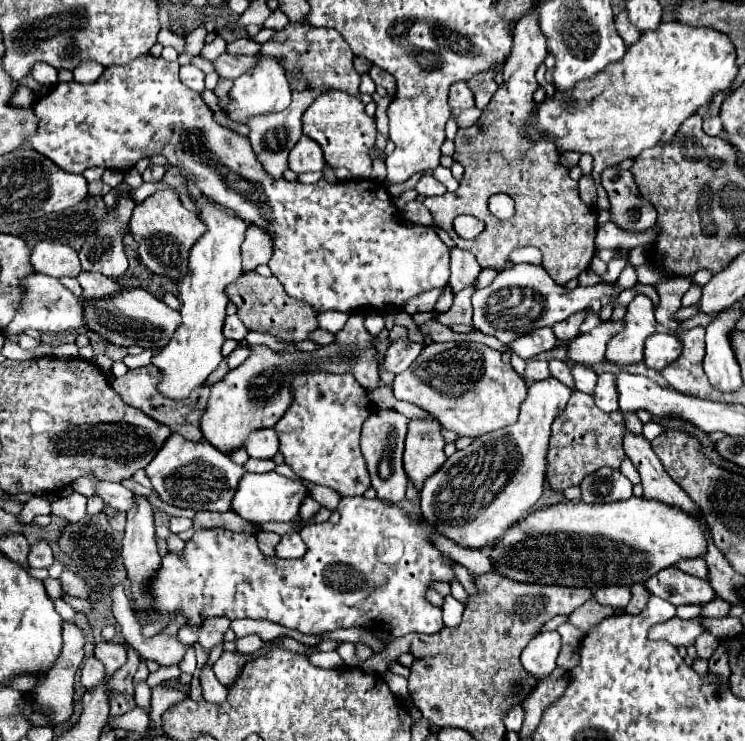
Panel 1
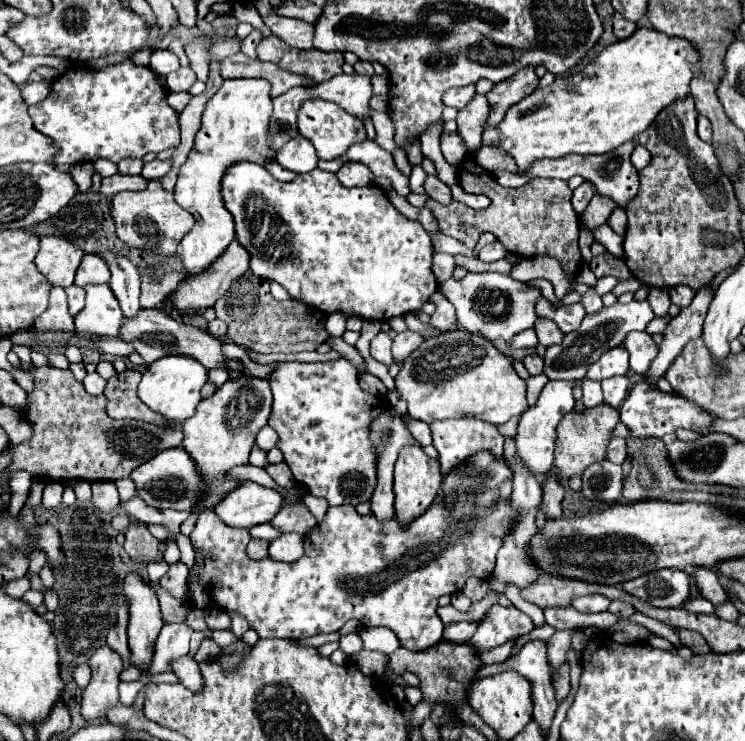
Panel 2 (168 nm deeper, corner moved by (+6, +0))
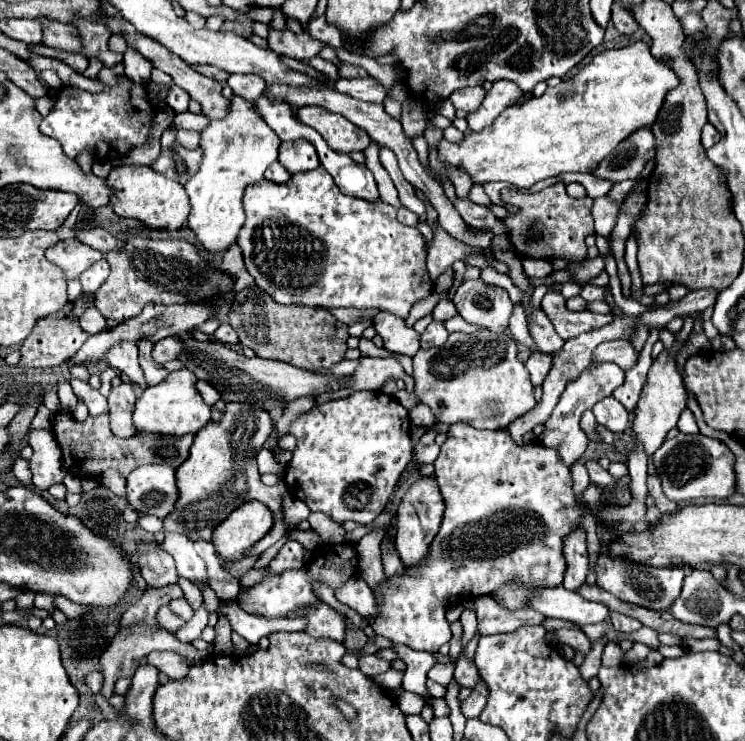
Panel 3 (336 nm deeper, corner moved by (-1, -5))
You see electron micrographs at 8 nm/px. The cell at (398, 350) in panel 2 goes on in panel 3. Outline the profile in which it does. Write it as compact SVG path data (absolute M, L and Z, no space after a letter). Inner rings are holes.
M433 321L425 333L421 335L421 349L431 349L431 347L441 347L445 341L447 341L449 333L447 329L443 327L443 323L439 321Z

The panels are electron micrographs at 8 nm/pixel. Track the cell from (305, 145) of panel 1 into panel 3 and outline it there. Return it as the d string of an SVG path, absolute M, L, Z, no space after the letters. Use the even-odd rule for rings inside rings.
M303 139L281 143L281 147L279 147L279 163L291 175L313 171L313 169L317 169L321 165L315 147L309 141L303 141Z

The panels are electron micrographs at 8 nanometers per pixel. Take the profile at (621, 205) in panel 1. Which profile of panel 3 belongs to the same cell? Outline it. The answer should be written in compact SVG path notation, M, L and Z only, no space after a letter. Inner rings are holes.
M641 129L639 133L633 133L631 137L627 137L627 141L623 141L623 145L619 145L619 149L613 149L611 157L605 157L599 163L593 175L611 183L637 179L645 163L655 157L653 139L655 137L651 137L651 129Z

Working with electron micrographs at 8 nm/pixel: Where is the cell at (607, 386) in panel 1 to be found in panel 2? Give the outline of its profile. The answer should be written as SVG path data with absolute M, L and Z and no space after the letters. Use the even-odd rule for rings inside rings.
M614 376L614 378L608 378L608 380L602 380L604 402L610 404L612 408L618 408L620 402L626 400L628 390L630 390L628 376Z

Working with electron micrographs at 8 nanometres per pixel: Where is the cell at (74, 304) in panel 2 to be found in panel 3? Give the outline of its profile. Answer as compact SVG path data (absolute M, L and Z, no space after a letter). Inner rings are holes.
M87 295L87 297L85 297L83 315L79 317L79 327L81 327L81 331L87 333L87 335L101 333L101 331L107 327L105 317L103 317L103 315L97 311L97 307L95 307L95 297L93 297L93 295Z

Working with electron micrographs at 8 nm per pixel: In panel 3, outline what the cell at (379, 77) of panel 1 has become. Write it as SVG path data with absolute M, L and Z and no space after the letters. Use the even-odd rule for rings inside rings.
M339 65L339 73L341 73L341 77L347 77L347 79L369 77L369 73L363 67L355 67L355 65Z

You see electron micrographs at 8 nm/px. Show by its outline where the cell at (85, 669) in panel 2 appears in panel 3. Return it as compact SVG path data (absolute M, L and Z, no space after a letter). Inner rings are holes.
M91 671L91 673L85 677L85 683L87 683L87 687L97 695L97 693L101 691L101 685L103 685L103 675L101 675L101 671Z

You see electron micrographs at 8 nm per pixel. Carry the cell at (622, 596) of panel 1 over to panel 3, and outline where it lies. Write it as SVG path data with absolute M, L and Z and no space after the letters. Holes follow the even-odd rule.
M547 587L539 597L531 601L531 609L543 613L545 617L559 617L577 625L599 623L609 617L609 609L603 603L581 599L577 593L565 587Z

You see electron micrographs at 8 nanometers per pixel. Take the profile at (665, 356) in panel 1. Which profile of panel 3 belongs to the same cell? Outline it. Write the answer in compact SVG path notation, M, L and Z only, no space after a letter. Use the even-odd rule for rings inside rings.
M607 341L595 349L593 361L613 361L621 369L631 369L637 365L641 353L629 341Z

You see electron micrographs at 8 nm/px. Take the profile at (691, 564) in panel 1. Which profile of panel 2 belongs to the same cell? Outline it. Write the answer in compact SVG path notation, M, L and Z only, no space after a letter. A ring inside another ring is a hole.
M694 568L694 580L702 588L700 590L702 596L706 600L710 600L714 606L720 606L720 604L724 604L728 600L728 596L726 596L724 588L720 586L718 576L716 576L714 570L710 570L710 568Z

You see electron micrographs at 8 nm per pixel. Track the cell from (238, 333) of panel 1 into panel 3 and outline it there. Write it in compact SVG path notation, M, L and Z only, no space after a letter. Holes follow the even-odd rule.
M223 323L223 325L213 333L213 339L221 341L221 343L225 343L225 345L235 345L235 343L239 343L237 333L235 333L235 329L231 329L229 323Z

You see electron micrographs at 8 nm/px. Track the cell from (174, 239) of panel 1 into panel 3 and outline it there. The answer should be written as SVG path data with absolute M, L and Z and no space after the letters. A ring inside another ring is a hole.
M131 165L115 167L107 177L107 185L115 189L111 205L119 217L133 217L153 231L179 231L187 223L191 205L183 185L167 181L151 167L131 167Z

